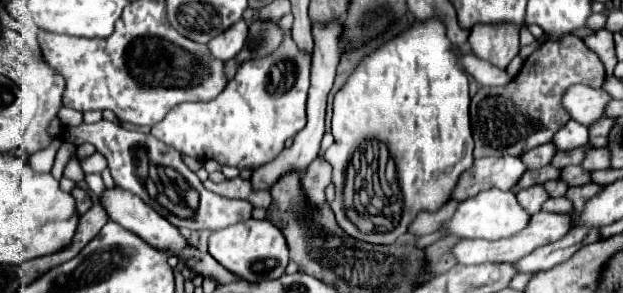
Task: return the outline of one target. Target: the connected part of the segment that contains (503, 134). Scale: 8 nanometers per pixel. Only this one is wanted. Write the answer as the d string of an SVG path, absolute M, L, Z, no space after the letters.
M563 35L561 41L543 43L529 55L517 77L505 87L481 87L471 99L471 129L475 139L475 157L523 155L525 151L549 143L553 135L571 119L561 99L571 85L583 83L599 89L605 81L605 67L593 51L575 35Z

